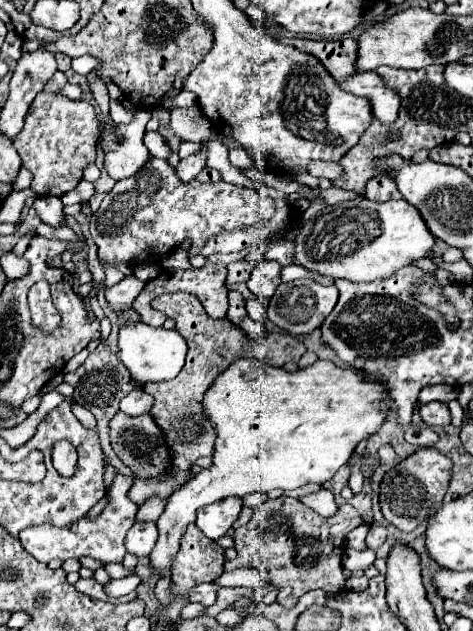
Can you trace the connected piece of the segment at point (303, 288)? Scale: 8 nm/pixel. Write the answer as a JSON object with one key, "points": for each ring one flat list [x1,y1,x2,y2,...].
{"points":[[300,278,300,280,284,282,284,284,278,286,278,292,274,292,274,296,270,298,266,314,278,328,282,328,286,332,308,334,308,332,322,326,324,318,336,306,336,300,338,300,338,288,336,286,322,286,314,280]]}

